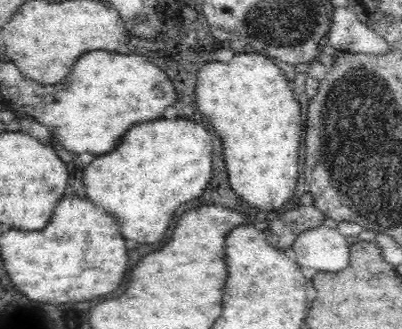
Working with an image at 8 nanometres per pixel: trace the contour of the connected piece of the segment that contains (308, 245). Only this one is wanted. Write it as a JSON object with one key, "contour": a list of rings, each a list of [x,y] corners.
{"contour":[[[320,225],[297,235],[292,249],[297,263],[318,272],[337,273],[350,263],[350,244],[335,228]]]}

